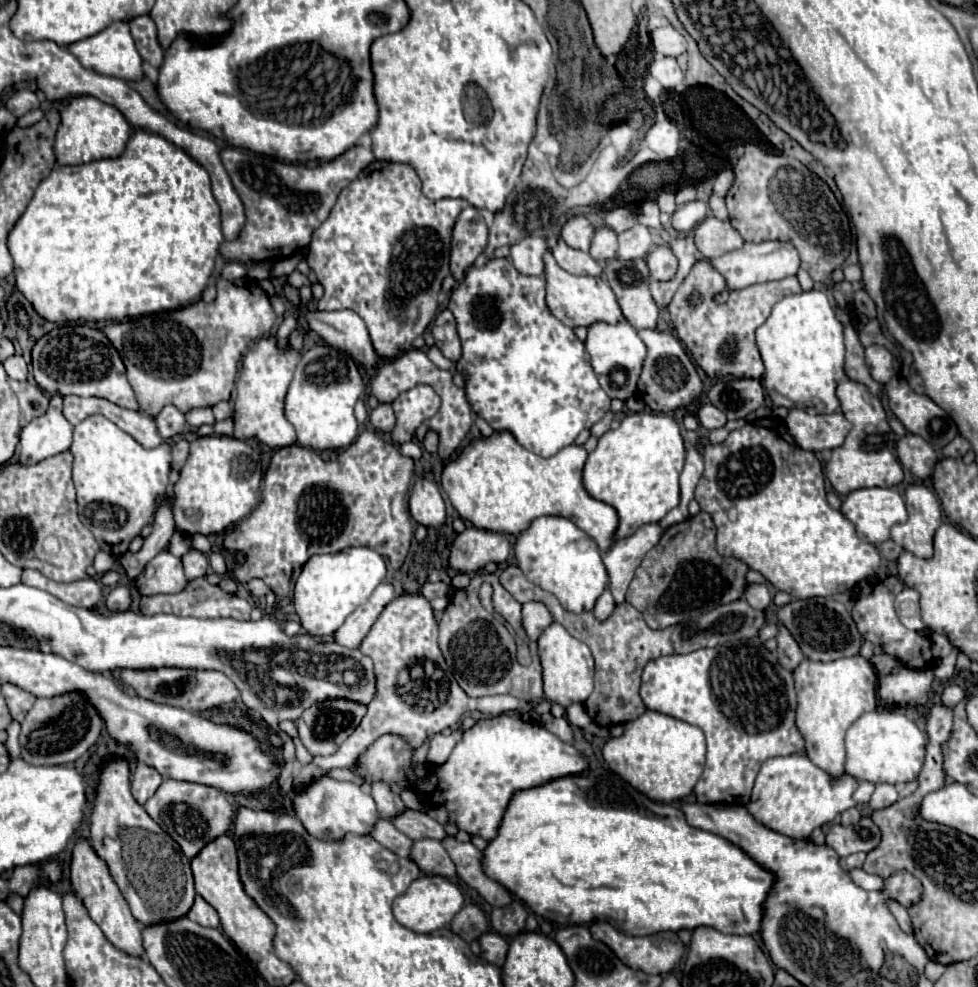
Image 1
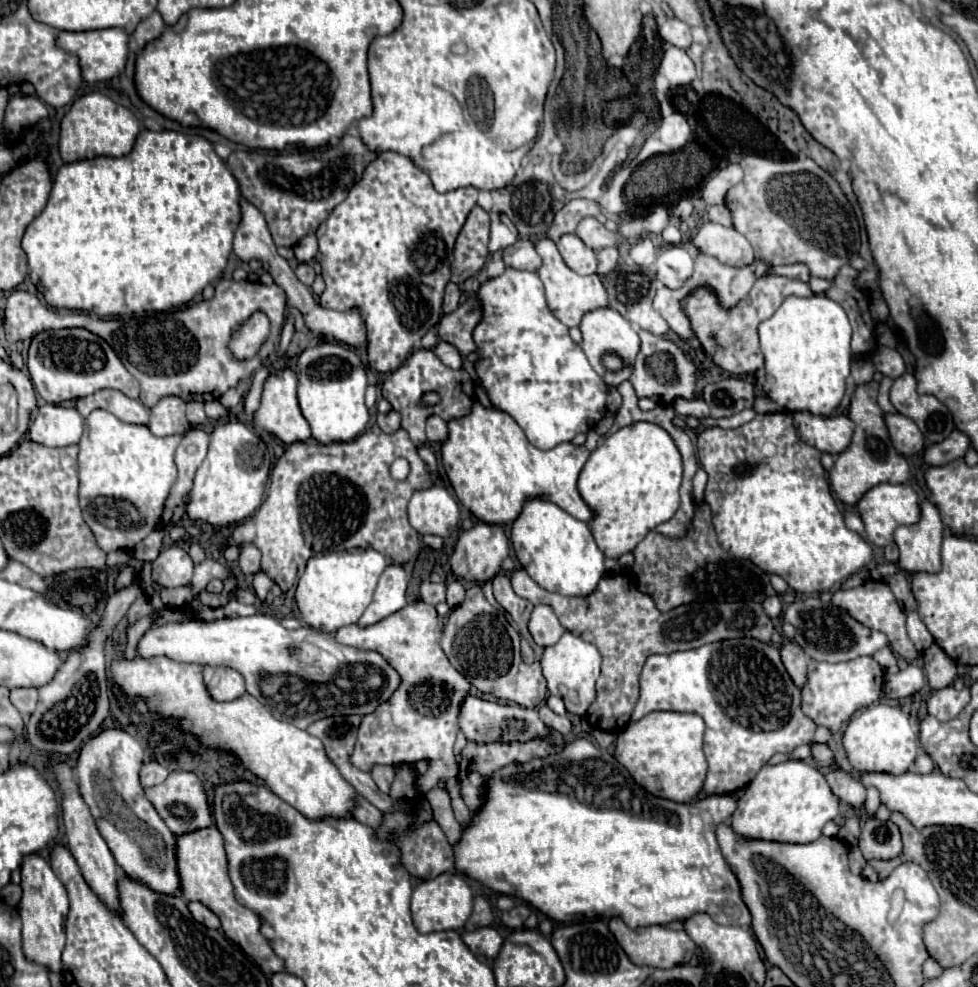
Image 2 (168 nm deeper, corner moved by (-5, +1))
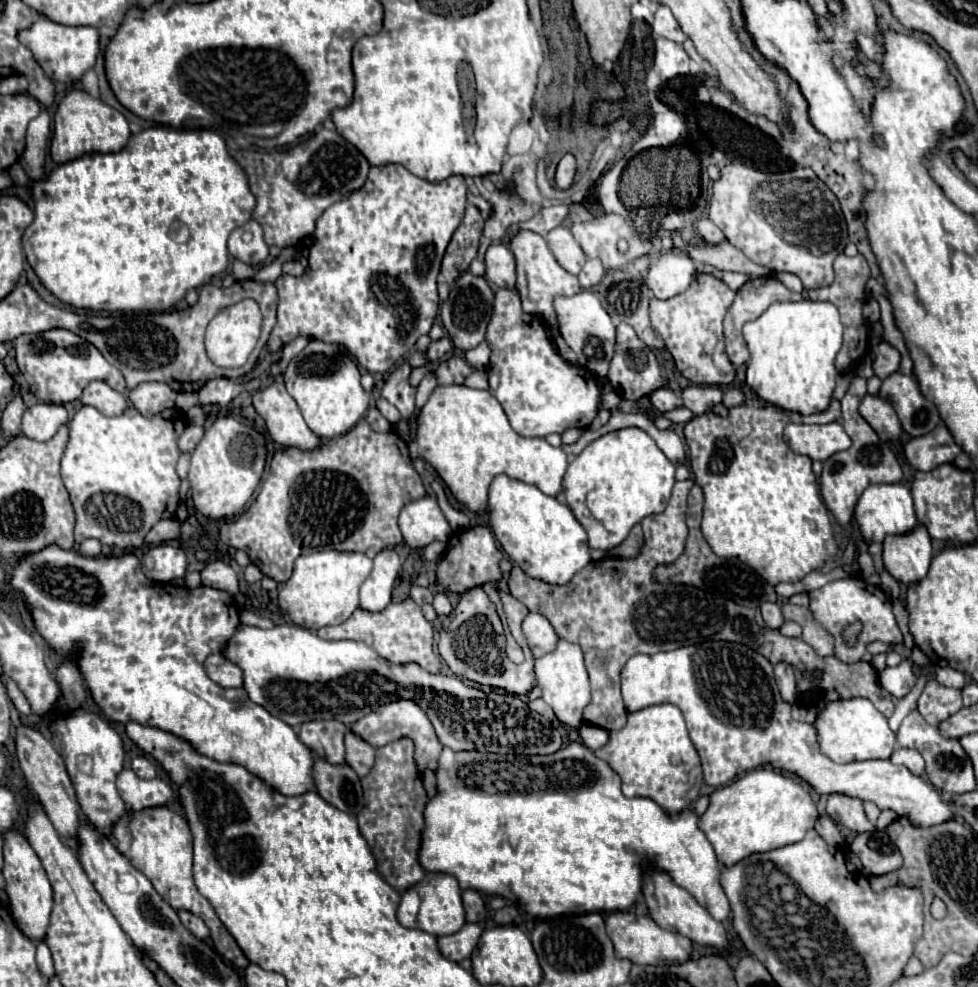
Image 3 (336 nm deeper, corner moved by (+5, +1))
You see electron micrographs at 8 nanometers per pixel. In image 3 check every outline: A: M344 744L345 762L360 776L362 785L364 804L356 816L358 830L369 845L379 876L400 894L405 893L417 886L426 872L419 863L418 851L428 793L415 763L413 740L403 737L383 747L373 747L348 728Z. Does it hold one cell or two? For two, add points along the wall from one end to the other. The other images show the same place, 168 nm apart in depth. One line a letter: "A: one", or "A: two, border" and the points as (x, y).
A: two, border (376, 747), (374, 749), (372, 766), (360, 778)

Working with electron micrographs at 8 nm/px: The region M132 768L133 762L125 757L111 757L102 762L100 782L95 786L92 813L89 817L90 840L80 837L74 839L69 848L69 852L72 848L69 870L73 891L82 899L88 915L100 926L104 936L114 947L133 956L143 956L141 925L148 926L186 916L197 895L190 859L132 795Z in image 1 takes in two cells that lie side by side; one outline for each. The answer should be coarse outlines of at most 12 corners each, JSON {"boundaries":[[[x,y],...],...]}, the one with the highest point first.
{"boundaries":[[[102,762],[89,842],[134,919],[186,916],[190,859]],[[86,838],[69,848],[71,887],[114,947],[143,956],[108,865]]]}

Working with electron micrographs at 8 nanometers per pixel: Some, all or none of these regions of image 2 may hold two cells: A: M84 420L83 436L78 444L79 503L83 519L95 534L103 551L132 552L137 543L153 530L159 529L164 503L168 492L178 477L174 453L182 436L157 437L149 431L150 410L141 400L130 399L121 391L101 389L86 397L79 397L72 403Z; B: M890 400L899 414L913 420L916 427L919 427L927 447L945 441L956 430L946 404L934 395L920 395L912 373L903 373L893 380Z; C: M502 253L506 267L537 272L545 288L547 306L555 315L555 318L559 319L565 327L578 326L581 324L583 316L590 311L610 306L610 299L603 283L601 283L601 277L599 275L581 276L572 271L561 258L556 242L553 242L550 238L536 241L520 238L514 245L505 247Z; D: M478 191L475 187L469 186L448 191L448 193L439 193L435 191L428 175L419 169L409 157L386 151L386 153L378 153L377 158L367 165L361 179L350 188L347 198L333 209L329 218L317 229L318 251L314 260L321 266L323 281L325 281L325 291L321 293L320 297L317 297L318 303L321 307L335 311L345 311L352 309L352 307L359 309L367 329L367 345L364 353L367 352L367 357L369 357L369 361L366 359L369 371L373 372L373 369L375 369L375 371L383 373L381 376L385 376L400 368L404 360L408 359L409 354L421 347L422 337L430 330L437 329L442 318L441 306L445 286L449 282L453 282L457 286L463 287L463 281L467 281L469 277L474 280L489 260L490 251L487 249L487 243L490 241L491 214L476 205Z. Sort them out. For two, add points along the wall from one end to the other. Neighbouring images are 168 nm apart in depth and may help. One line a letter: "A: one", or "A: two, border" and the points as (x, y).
A: two, border (84, 420), (93, 410), (103, 408), (112, 412), (124, 422), (147, 426)
B: one
C: two, border (535, 241), (534, 247), (541, 259), (541, 264), (536, 271)
D: two, border (476, 206), (466, 215), (466, 219), (455, 238), (450, 264), (450, 281)

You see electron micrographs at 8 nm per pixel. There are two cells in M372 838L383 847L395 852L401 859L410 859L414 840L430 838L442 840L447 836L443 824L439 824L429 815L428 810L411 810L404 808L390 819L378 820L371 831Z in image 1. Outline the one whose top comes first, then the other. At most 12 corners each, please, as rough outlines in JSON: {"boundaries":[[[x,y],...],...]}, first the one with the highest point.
{"boundaries":[[[404,808],[389,819],[403,835],[414,840],[442,840],[443,824],[428,810]],[[378,817],[371,835],[379,844],[410,859],[412,839],[389,819]]]}

